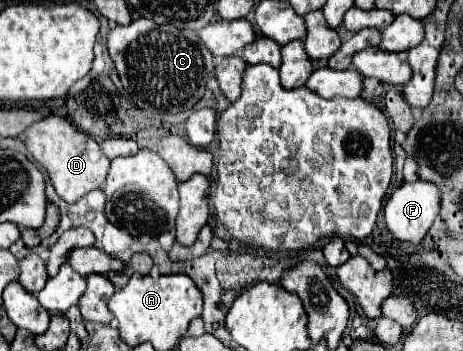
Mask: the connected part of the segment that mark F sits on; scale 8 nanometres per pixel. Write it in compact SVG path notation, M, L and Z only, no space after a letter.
M425 180L405 182L397 190L393 190L393 194L389 196L389 202L383 208L387 228L393 232L393 236L397 240L419 244L423 240L425 232L431 228L435 216L439 214L439 208L441 208L439 202L441 202L441 192L435 184L425 182Z

